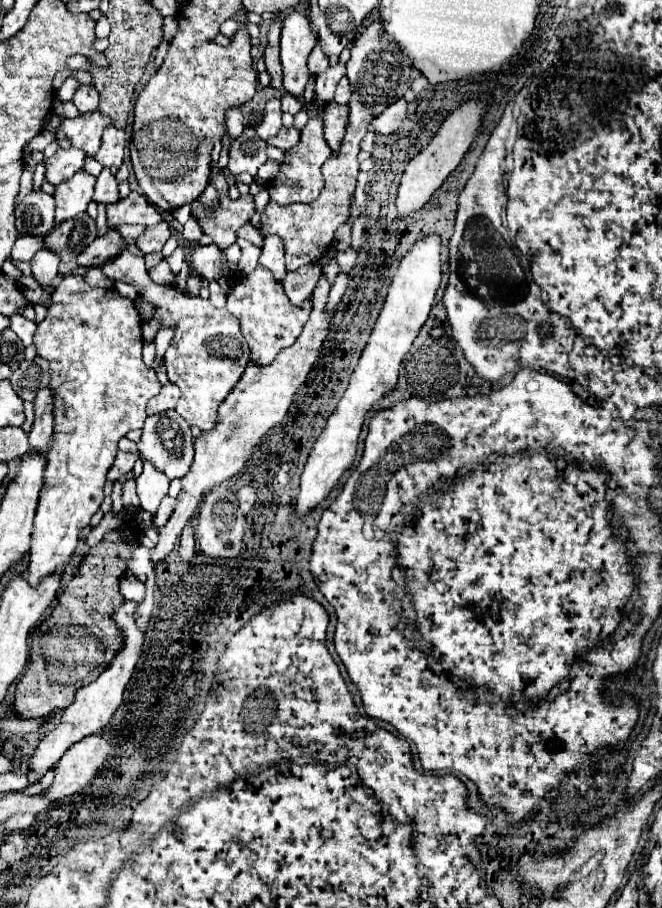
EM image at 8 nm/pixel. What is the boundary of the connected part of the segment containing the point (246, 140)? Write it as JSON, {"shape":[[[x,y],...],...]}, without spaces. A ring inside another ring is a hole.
{"shape":[[[244,128],[242,136],[232,144],[228,170],[234,176],[238,176],[240,172],[248,172],[254,176],[258,168],[268,160],[266,146],[268,144],[252,128]]]}

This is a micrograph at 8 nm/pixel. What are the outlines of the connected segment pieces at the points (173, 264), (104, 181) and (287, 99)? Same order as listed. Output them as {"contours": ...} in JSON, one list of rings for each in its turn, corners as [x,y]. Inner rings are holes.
{"contours":[[[[178,246],[178,248],[176,248],[176,250],[174,250],[174,252],[172,252],[172,254],[166,258],[166,261],[174,274],[178,274],[180,272],[182,265],[185,264],[184,260],[185,253],[180,246]]],[[[104,168],[102,174],[96,178],[96,186],[94,186],[94,202],[98,204],[114,204],[118,202],[118,182],[114,178],[114,174]]],[[[284,94],[282,96],[282,110],[284,112],[288,112],[288,114],[298,114],[300,110],[304,108],[304,104],[298,100],[298,98],[294,98],[294,96],[290,96],[290,94]]]]}

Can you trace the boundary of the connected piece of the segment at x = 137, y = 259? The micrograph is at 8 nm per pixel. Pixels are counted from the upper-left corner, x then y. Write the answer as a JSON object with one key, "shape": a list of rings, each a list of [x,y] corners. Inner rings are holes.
{"shape":[[[126,244],[118,258],[104,262],[102,272],[112,280],[122,280],[136,286],[142,298],[156,302],[158,310],[154,318],[162,318],[164,324],[176,324],[176,334],[164,354],[168,380],[182,390],[176,412],[190,426],[212,430],[218,418],[218,406],[228,396],[232,386],[240,380],[250,358],[250,350],[240,332],[238,318],[228,310],[214,308],[210,300],[204,300],[200,296],[192,298],[178,292],[174,286],[160,286],[152,282],[144,266],[144,256],[134,244]]]}

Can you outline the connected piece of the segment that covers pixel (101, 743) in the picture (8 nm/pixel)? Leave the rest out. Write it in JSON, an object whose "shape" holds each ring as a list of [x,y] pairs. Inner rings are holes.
{"shape":[[[102,736],[82,738],[64,752],[64,758],[54,766],[54,782],[44,790],[44,798],[62,800],[70,794],[79,794],[98,774],[102,764],[116,754],[116,744],[110,744]]]}

